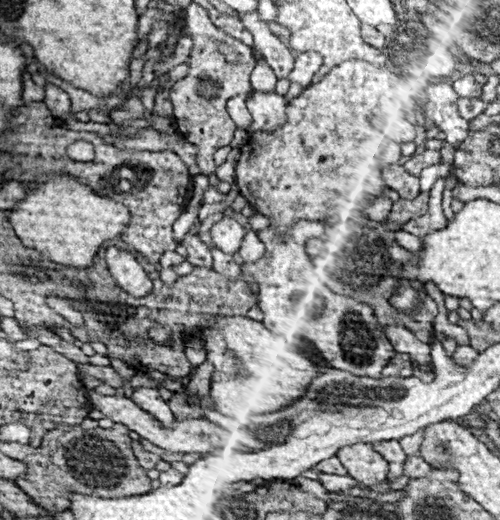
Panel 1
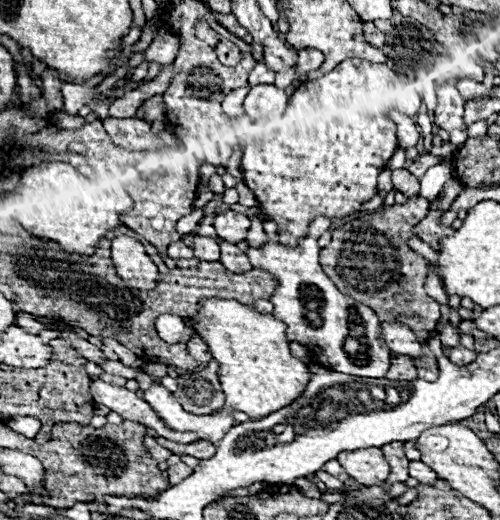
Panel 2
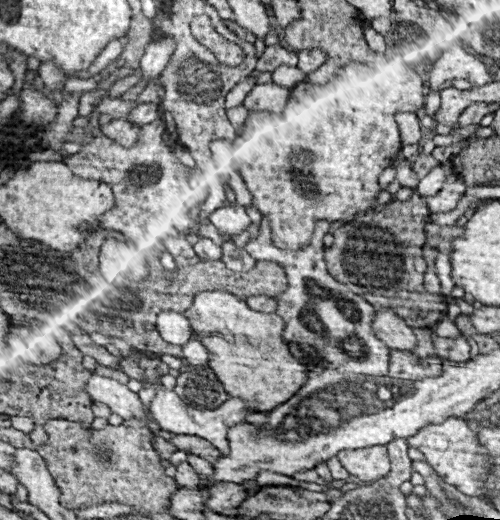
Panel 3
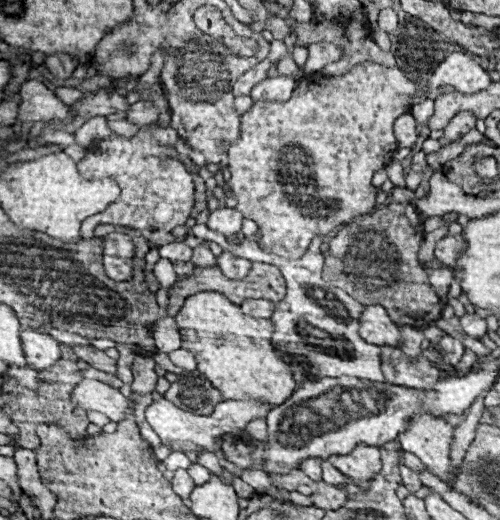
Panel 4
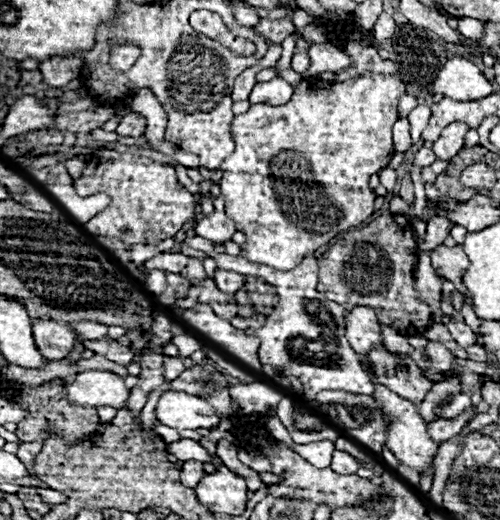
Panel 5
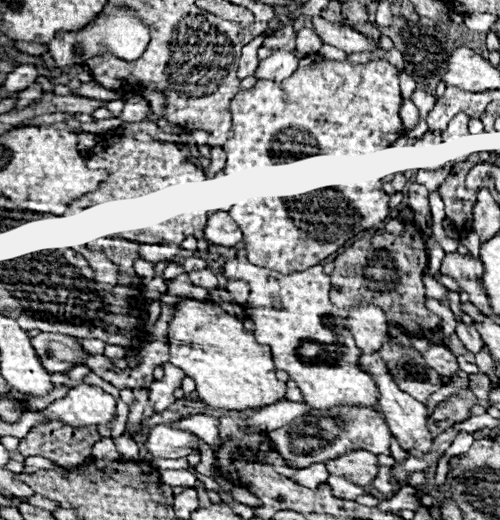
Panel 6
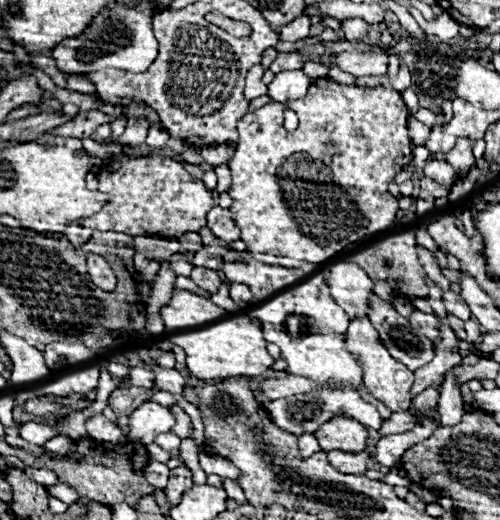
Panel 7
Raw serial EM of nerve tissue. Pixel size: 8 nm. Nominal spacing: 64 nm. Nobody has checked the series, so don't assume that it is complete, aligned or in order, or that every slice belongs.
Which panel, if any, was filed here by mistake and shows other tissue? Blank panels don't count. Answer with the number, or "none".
none

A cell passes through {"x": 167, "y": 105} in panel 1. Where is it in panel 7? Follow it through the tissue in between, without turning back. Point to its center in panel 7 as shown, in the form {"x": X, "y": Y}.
{"x": 136, "y": 131}

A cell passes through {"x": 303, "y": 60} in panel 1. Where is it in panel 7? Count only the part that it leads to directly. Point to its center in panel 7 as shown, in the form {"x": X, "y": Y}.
{"x": 358, "y": 63}

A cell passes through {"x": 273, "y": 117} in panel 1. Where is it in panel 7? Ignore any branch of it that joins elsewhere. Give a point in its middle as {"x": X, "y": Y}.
{"x": 289, "y": 86}

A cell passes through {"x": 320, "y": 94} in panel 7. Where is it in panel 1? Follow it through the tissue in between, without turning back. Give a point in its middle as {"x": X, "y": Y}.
{"x": 315, "y": 167}

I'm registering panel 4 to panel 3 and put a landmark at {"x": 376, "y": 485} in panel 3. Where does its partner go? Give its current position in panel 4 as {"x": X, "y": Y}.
{"x": 370, "y": 489}

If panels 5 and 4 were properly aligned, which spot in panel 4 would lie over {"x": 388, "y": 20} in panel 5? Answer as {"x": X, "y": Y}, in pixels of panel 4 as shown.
{"x": 391, "y": 15}

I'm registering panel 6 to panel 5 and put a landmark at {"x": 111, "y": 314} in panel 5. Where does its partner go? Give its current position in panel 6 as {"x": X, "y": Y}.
{"x": 104, "y": 334}

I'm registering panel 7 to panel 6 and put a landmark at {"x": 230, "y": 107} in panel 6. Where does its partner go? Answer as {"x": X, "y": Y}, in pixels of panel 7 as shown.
{"x": 236, "y": 128}

